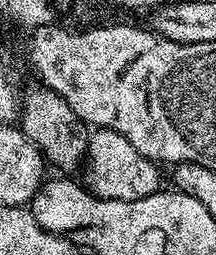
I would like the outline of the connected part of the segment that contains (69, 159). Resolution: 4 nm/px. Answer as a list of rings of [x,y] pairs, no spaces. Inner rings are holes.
[[[43,86],[35,87],[25,96],[23,93],[22,103],[18,108],[18,127],[25,138],[40,149],[40,155],[46,158],[51,167],[53,164],[54,167],[64,171],[61,173],[72,174],[79,164],[81,167],[85,159],[89,133],[57,92],[51,92],[49,88]]]

